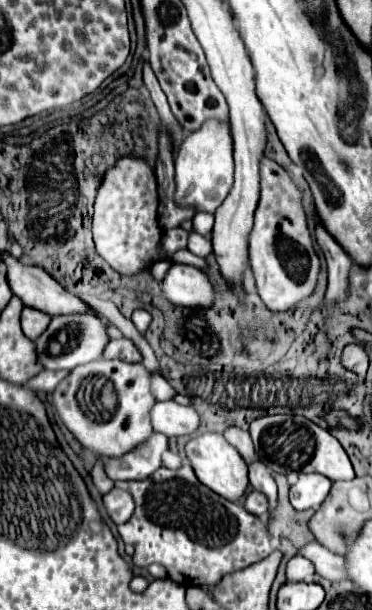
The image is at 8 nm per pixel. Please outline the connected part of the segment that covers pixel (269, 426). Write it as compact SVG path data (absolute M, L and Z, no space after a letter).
M296 415L260 417L250 423L250 435L252 435L258 459L262 459L276 473L286 473L286 471L320 473L330 481L354 477L352 463L346 451L342 449L342 445L328 431L324 431L322 427L318 427L316 423L304 417L296 417Z

